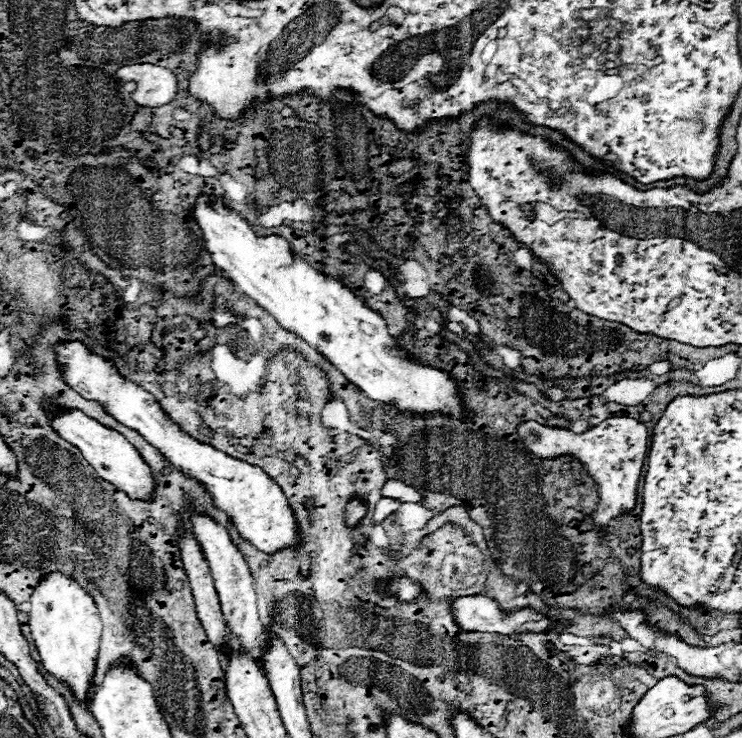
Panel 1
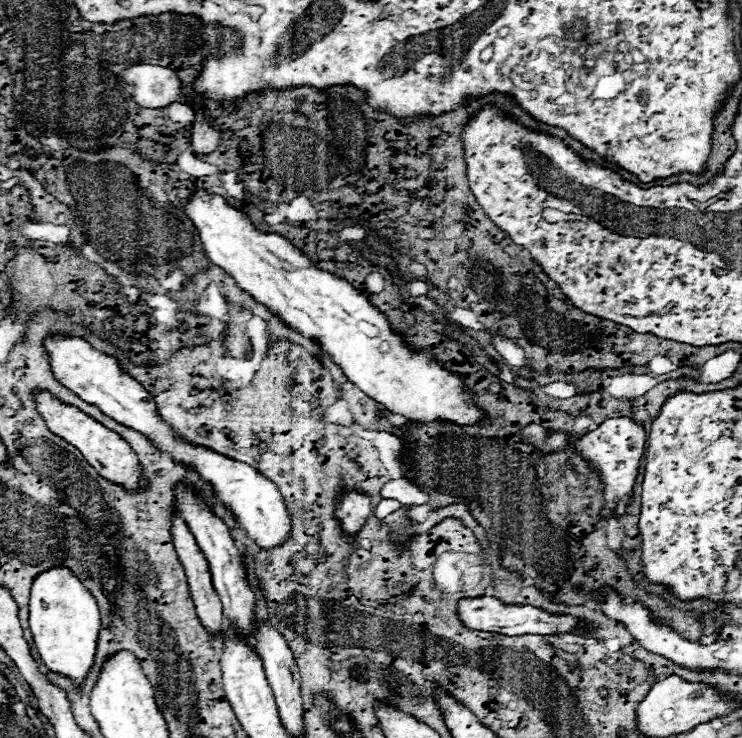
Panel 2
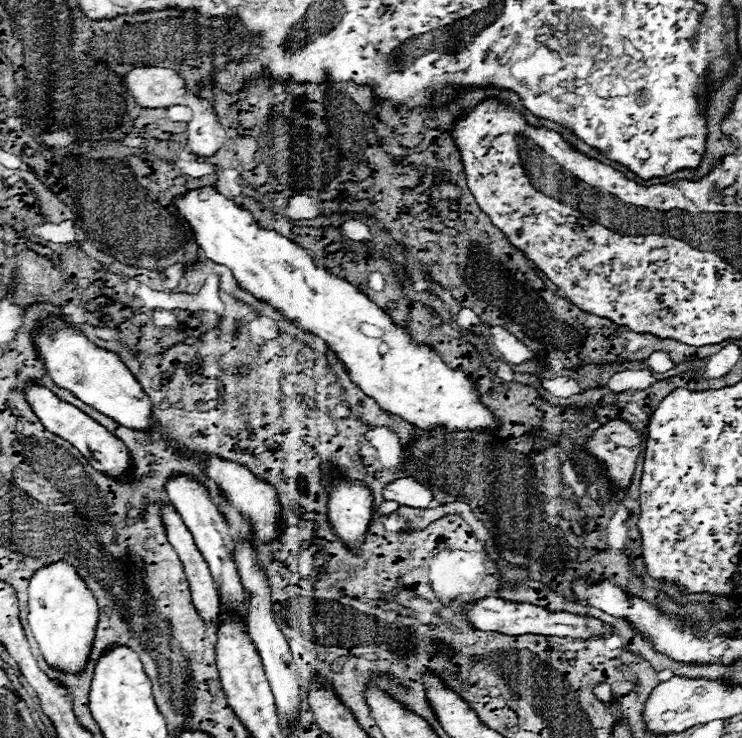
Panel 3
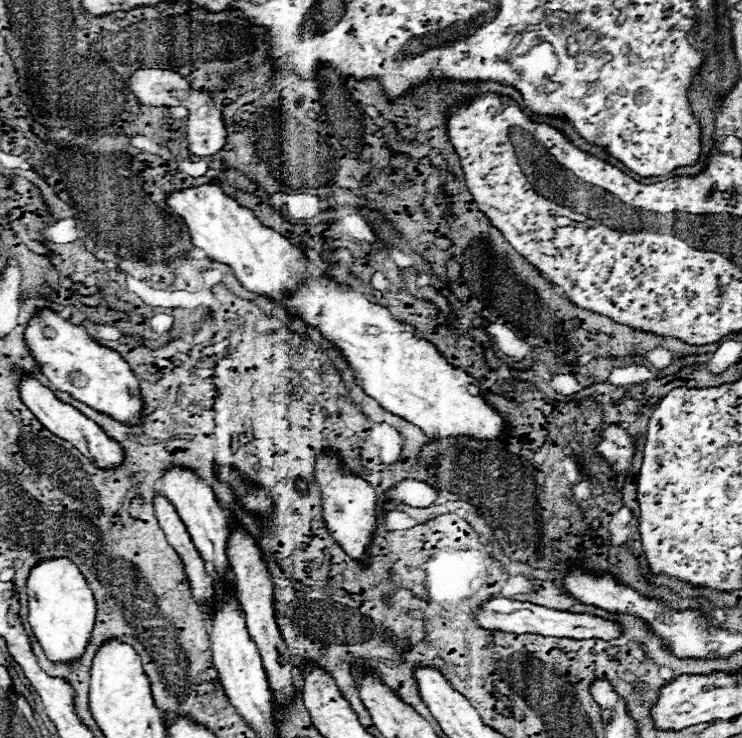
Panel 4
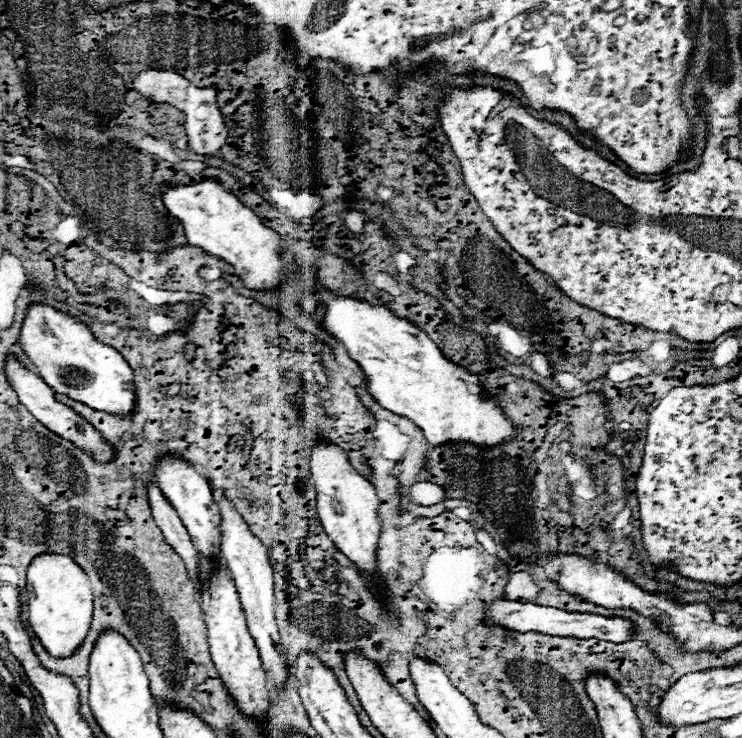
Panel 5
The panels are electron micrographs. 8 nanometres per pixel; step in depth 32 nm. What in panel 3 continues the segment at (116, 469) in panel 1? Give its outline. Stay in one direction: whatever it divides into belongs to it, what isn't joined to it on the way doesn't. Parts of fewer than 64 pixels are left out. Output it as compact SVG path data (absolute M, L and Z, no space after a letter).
M36 382L28 384L24 388L24 398L30 404L32 412L40 418L44 428L48 428L52 434L68 440L74 448L78 448L90 460L90 464L96 470L116 476L116 474L120 474L120 472L124 472L128 468L130 456L128 456L128 450L124 448L124 444L120 440L116 440L116 436L112 436L104 426L100 426L98 422L88 418L84 412L80 412L76 406L58 400L52 390L48 390L48 388L44 388L44 386L36 384Z

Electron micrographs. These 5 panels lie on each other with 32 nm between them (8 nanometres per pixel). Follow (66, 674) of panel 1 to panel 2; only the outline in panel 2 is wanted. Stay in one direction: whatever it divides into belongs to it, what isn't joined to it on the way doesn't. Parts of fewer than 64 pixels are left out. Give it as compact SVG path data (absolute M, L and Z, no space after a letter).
M48 568L34 578L28 606L28 624L44 664L58 674L80 682L92 666L100 630L100 612L90 590L84 588L70 568Z

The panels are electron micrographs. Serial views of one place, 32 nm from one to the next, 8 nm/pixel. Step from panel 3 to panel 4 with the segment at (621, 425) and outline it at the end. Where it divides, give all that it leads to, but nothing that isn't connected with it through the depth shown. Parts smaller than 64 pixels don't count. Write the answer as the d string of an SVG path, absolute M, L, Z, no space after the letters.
M610 426L604 430L604 440L596 446L596 452L600 452L602 456L606 456L610 462L614 462L614 468L618 472L628 472L632 466L632 456L634 456L634 438L618 428L618 426Z

